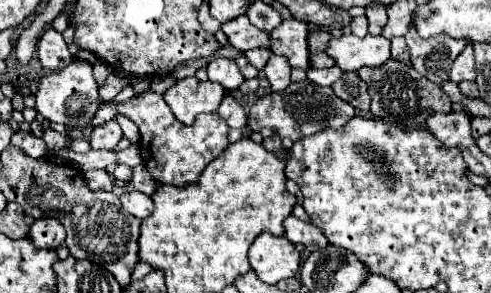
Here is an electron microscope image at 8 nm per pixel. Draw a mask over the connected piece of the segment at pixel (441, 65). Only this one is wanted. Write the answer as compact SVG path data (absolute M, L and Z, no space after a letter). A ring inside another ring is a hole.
M414 28L408 30L406 42L410 48L410 62L414 70L424 74L434 84L448 82L448 70L452 68L452 62L468 44L466 40L454 40L446 34L424 40L416 34Z

